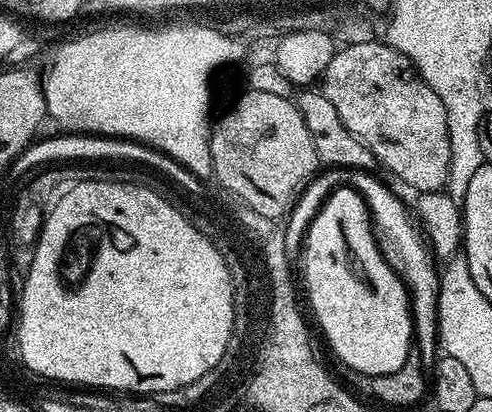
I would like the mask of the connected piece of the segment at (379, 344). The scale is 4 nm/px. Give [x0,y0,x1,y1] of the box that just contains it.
[304,185,414,377]

